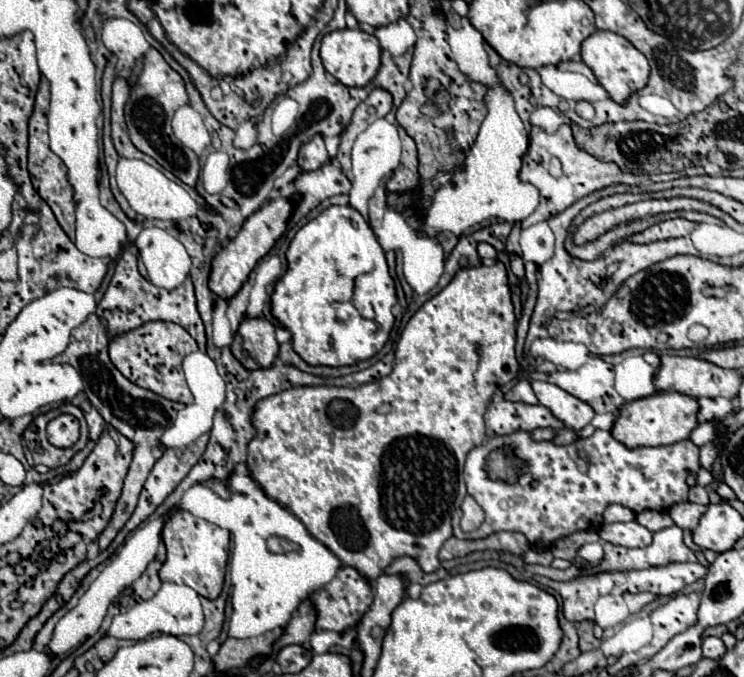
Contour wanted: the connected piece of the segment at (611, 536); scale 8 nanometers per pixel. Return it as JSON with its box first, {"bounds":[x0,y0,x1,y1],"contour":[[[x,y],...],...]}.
{"bounds":[598,520,652,548],"contour":[[[636,520],[632,522],[616,522],[616,524],[604,524],[598,532],[598,536],[604,542],[626,546],[626,548],[642,548],[652,542],[652,532],[640,526]]]}

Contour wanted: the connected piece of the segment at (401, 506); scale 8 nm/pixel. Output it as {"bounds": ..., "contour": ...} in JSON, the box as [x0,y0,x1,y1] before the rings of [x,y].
{"bounds":[248,262,518,580],"contour":[[[496,262],[494,266],[476,266],[476,268],[464,268],[456,272],[452,282],[432,296],[406,324],[406,328],[400,334],[398,346],[396,346],[396,362],[394,370],[376,382],[362,384],[358,388],[336,388],[336,386],[300,386],[300,388],[290,388],[284,392],[278,392],[274,396],[268,396],[264,400],[258,400],[254,406],[252,416],[252,426],[256,428],[256,436],[248,442],[248,470],[250,478],[266,492],[270,500],[280,502],[286,506],[304,526],[306,530],[320,542],[324,542],[346,566],[354,566],[360,570],[360,574],[366,580],[378,578],[384,568],[396,558],[396,556],[412,556],[418,560],[424,572],[434,572],[440,566],[438,560],[438,550],[440,546],[452,536],[452,512],[460,508],[464,496],[466,496],[466,486],[464,486],[464,460],[466,454],[478,446],[484,440],[484,412],[490,404],[490,398],[494,390],[510,382],[512,378],[518,376],[518,360],[514,354],[514,344],[516,344],[516,318],[514,318],[514,306],[510,302],[510,284],[506,278],[506,268],[504,264]]]}

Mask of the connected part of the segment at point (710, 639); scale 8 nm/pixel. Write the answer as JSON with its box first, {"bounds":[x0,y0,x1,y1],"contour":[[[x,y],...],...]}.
{"bounds":[702,636,726,658],"contour":[[[706,636],[706,638],[702,640],[702,654],[704,654],[706,658],[722,658],[724,652],[726,652],[726,646],[724,646],[724,642],[722,642],[720,638],[716,638],[716,636]]]}

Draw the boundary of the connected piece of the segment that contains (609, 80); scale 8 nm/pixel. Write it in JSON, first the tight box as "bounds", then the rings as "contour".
{"bounds":[582,30,650,104],"contour":[[[598,30],[592,36],[588,36],[582,42],[582,62],[590,66],[594,72],[596,80],[600,86],[610,94],[610,98],[618,104],[626,104],[626,100],[640,88],[648,84],[648,74],[650,74],[650,64],[642,52],[638,52],[626,38],[620,38],[618,34]]]}

